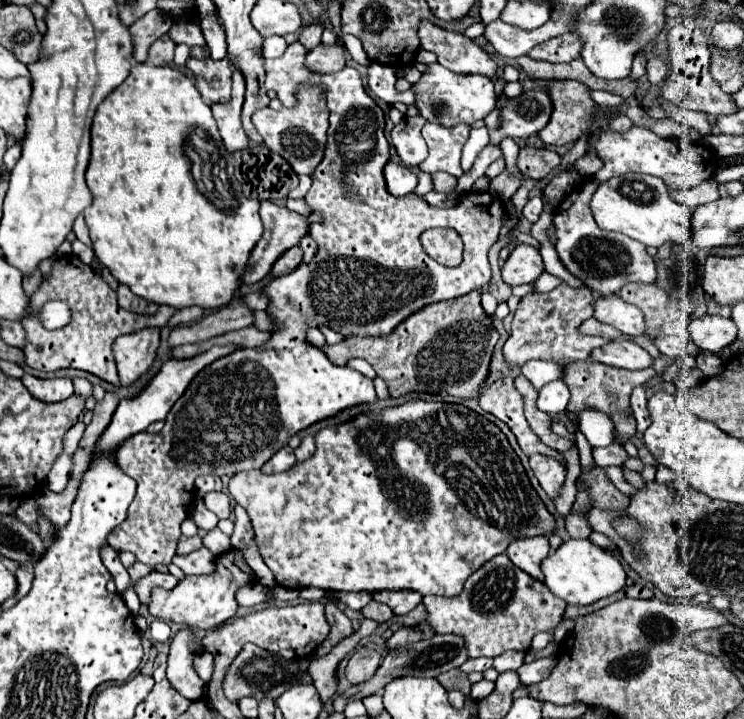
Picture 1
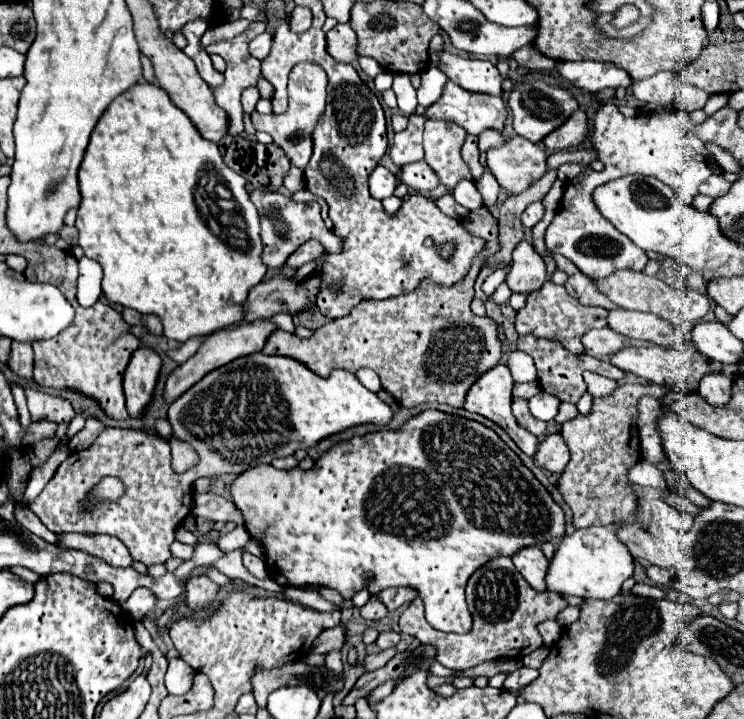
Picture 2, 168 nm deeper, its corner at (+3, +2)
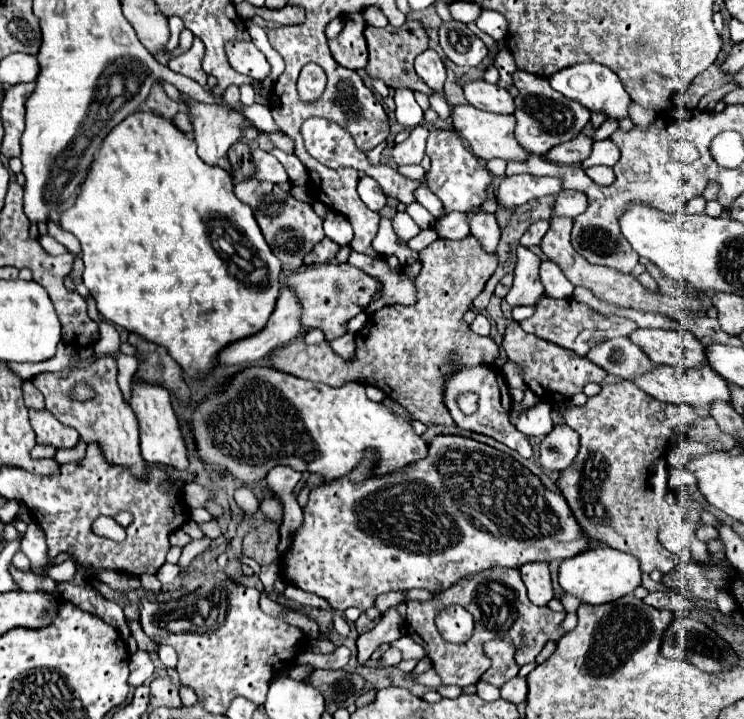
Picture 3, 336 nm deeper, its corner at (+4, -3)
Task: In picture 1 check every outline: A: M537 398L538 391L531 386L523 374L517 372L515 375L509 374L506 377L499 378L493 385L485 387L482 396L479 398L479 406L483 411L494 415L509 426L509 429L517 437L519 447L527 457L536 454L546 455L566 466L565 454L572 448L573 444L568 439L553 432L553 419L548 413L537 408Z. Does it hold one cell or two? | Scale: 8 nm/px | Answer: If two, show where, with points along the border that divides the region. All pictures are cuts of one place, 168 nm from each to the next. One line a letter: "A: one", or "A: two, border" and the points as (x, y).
A: two, border (513, 375), (514, 387), (523, 398), (523, 414), (530, 429), (541, 441), (564, 455)

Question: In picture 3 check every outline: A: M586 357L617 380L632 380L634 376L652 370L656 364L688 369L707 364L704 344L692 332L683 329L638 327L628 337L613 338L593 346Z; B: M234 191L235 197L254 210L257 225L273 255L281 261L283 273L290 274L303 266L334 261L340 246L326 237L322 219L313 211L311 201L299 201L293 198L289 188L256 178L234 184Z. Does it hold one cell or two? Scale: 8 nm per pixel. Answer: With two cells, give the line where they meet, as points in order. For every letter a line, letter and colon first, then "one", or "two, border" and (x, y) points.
A: two, border (628, 336), (641, 350), (654, 364)
B: two, border (325, 237), (303, 257), (304, 265)

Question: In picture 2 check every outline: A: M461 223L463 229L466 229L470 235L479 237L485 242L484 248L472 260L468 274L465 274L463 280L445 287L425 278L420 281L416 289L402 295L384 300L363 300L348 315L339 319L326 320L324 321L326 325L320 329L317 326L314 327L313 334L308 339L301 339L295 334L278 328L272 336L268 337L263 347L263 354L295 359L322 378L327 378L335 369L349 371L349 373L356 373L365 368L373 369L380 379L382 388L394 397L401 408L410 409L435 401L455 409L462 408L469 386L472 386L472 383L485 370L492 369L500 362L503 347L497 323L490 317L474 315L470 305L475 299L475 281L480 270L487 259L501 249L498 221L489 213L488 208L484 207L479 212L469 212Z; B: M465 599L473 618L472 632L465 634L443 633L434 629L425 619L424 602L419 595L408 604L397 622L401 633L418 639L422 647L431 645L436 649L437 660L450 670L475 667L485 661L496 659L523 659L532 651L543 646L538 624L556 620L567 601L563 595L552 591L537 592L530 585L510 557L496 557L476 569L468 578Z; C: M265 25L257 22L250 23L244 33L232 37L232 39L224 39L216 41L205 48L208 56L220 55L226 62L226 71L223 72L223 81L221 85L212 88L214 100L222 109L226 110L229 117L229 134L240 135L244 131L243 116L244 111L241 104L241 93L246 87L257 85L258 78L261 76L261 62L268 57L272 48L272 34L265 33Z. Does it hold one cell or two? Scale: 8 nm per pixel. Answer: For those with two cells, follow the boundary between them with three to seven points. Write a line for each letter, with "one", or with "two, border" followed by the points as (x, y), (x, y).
A: one
B: one
C: two, border (264, 33), (258, 34), (247, 45), (249, 53), (260, 62)

